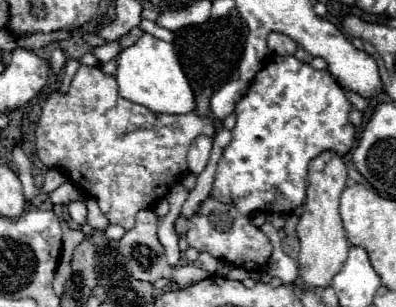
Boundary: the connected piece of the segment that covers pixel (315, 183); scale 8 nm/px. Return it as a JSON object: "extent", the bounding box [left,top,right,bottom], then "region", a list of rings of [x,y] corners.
{"extent":[296,150,350,288],"region":[[[326,150],[310,162],[308,168],[308,190],[304,202],[304,214],[296,226],[298,240],[300,240],[300,278],[312,288],[324,288],[332,282],[334,274],[342,268],[346,260],[350,242],[346,238],[346,230],[340,218],[340,194],[346,188],[348,170],[340,154]]]}

